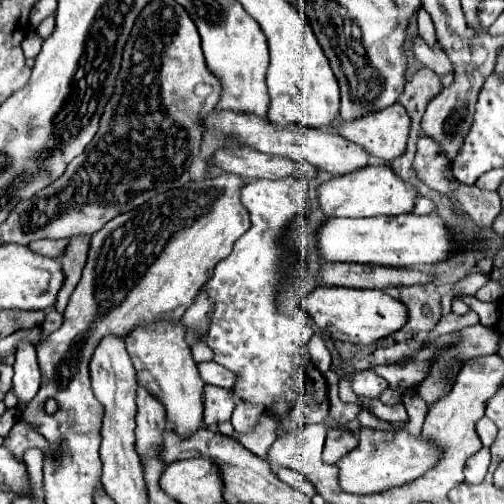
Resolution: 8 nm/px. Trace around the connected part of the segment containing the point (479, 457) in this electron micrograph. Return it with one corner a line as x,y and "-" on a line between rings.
482,448
474,456
470,456
466,462
466,468
464,468
466,482
468,484
480,484
488,472
488,466
490,466
490,450

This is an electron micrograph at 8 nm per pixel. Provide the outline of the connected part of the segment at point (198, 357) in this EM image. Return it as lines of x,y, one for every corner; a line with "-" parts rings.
204,340
192,344
192,358
196,360
196,364
202,364
202,362
212,360
212,350
204,344

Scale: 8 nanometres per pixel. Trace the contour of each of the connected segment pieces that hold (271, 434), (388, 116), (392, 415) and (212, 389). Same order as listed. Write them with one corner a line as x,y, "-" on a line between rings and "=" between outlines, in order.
262,412
258,418
258,424
246,432
246,434
238,434
238,442
248,448
252,454
266,458
268,448
272,446
272,442
276,440
276,430
280,428
280,420
268,412
=
392,104
392,108
382,108
364,116
364,120
352,120
340,124
338,134
346,140
360,144
372,156
392,162
406,152
410,134
410,116
402,104
=
360,398
364,404
370,406
370,410
380,418
380,420
388,420
394,424
402,424
409,420
409,416
402,402
394,404
394,406
384,406
380,400
368,400
368,398
=
204,386
204,424
216,426
228,422
234,412
234,400
228,390
220,386

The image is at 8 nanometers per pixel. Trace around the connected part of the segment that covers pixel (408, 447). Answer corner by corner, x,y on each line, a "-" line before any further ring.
403,427
401,432
362,428
360,444
350,454
346,454
338,464
340,486
344,488
344,492
350,492
350,494
382,492
384,488
394,488
420,478
434,464
438,464
440,456
442,456
442,450
436,444
422,438
420,434
418,436
408,434

